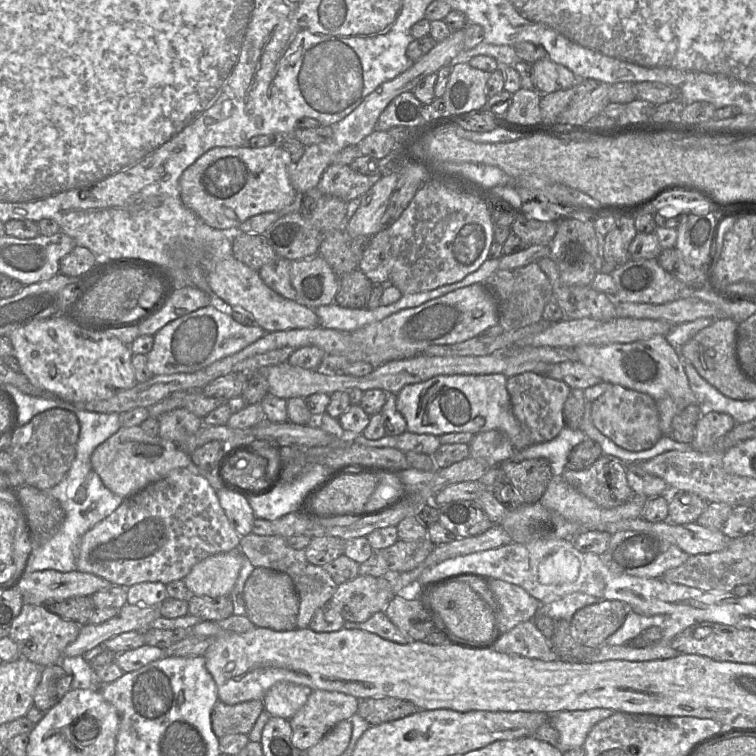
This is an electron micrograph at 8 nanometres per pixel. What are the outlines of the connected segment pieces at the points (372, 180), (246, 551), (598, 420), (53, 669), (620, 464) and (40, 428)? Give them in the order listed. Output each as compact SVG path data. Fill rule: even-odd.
M331 164L322 174L316 188L349 202L361 198L383 176L379 173L363 175L349 165Z
M252 532L241 536L239 549L254 567L264 567L287 574L293 581L298 598L299 610L296 628L307 628L315 611L330 601L337 584L323 566L311 564L304 550L291 548L287 539L280 535L259 536Z
M611 384L601 396L591 403L591 419L603 435L619 447L633 452L652 448L663 436L659 427L656 401L647 394L617 384Z
M58 663L43 667L41 681L34 694L34 707L46 712L71 689L72 675Z
M602 455L584 470L566 469L563 479L584 496L606 509L626 503L634 496L627 481L626 463L611 455Z
M62 408L41 412L20 425L10 437L9 452L18 465L24 483L40 490L49 490L58 484L66 476L76 456L79 432L76 415Z

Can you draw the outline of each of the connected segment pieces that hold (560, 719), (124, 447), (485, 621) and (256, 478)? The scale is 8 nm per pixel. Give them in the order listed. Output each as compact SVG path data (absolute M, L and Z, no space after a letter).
M594 708L550 714L548 723L560 734L557 748L565 753L571 749L583 747L590 730L613 713L615 711L612 709Z
M121 426L94 449L90 460L105 487L123 499L162 479L174 469L192 467L190 454L170 440L147 434L141 426Z
M451 581L430 587L423 598L449 630L449 642L467 647L491 647L499 635L496 613L468 584Z
M239 451L226 461L222 473L224 479L232 484L247 489L259 489L274 481L274 478L267 480L267 465L268 461L257 452Z

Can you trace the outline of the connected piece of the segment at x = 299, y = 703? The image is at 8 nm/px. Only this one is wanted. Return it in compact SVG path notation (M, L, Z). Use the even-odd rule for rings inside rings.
M289 682L274 684L264 695L264 709L271 716L290 719L307 701L312 689Z

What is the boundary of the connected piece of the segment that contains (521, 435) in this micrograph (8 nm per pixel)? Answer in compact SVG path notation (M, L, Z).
M503 374L435 376L403 387L396 395L397 409L405 418L409 432L439 437L456 432L476 435L499 429L508 435L515 451L521 451L531 445L529 431L513 413L507 380Z

